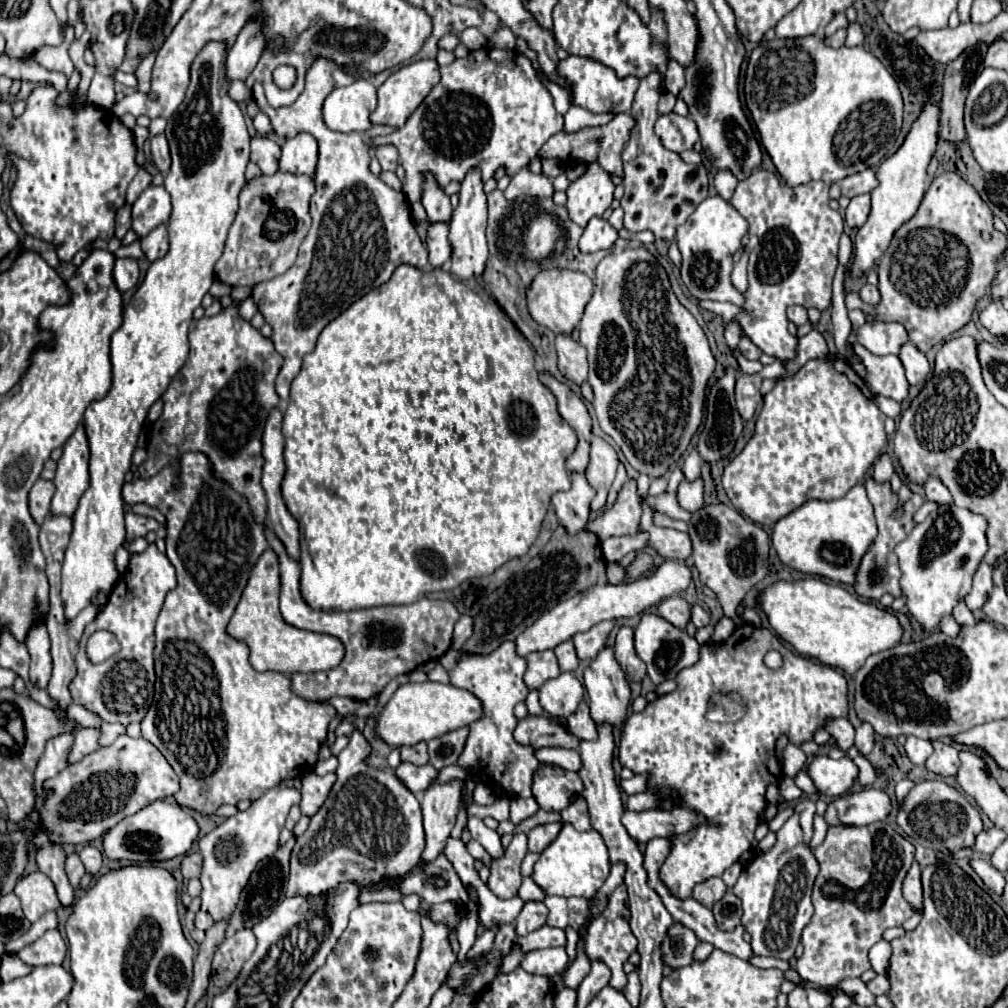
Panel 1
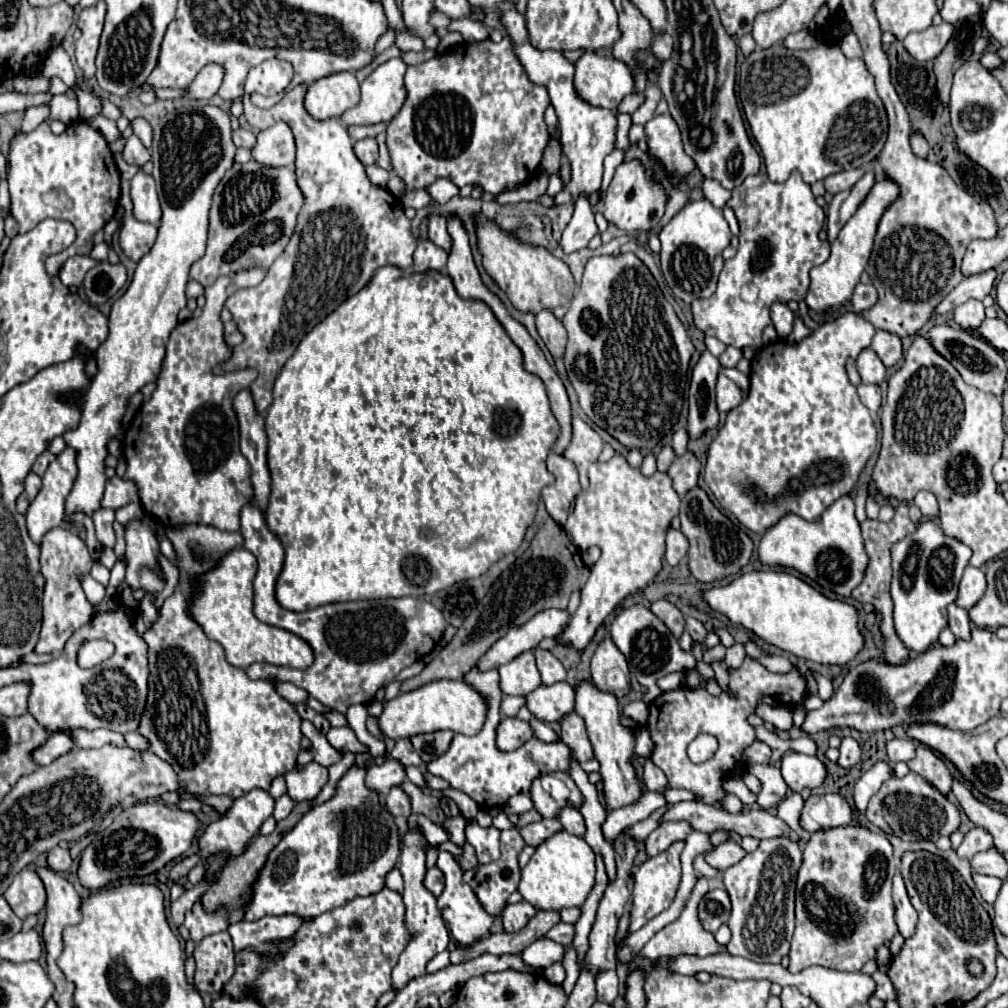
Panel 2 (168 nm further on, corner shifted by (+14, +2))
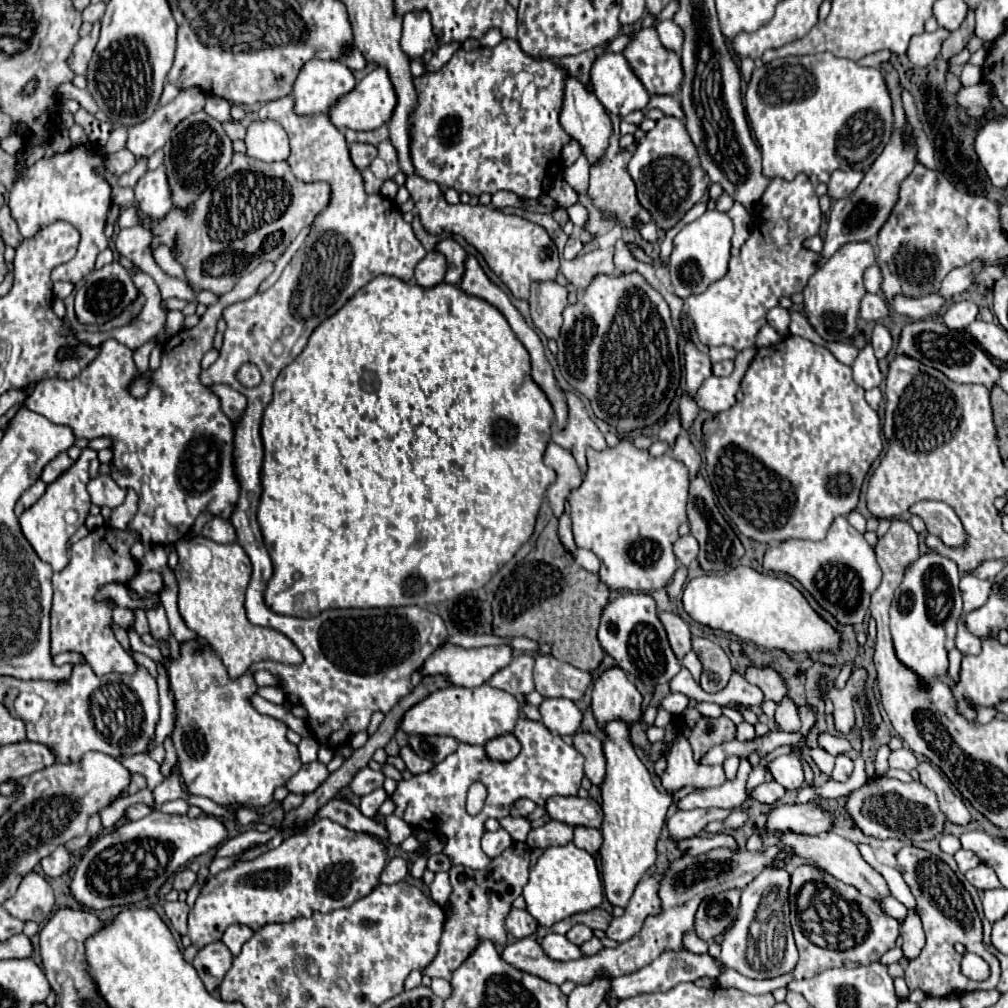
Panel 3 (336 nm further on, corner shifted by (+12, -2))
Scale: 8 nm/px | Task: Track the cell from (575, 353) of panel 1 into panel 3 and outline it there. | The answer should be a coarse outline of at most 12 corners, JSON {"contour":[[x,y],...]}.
{"contour":[[531,284],[531,318],[557,340],[567,306],[567,288]]}

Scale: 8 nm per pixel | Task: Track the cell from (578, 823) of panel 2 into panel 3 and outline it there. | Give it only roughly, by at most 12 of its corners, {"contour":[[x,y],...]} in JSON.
{"contour":[[575,828],[577,848],[599,852],[601,832],[597,828]]}

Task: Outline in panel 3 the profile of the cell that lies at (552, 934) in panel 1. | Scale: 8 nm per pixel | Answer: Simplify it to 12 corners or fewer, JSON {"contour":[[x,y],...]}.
{"contour":[[575,924],[567,940],[581,946],[593,938],[593,930],[583,924]]}

